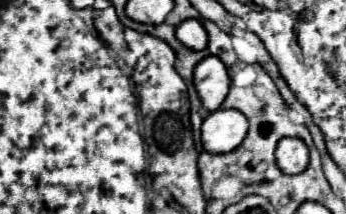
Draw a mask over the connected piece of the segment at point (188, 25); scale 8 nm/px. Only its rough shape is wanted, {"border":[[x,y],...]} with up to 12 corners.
{"border":[[198,20],[176,26],[176,38],[190,50],[208,46],[208,34]]}

